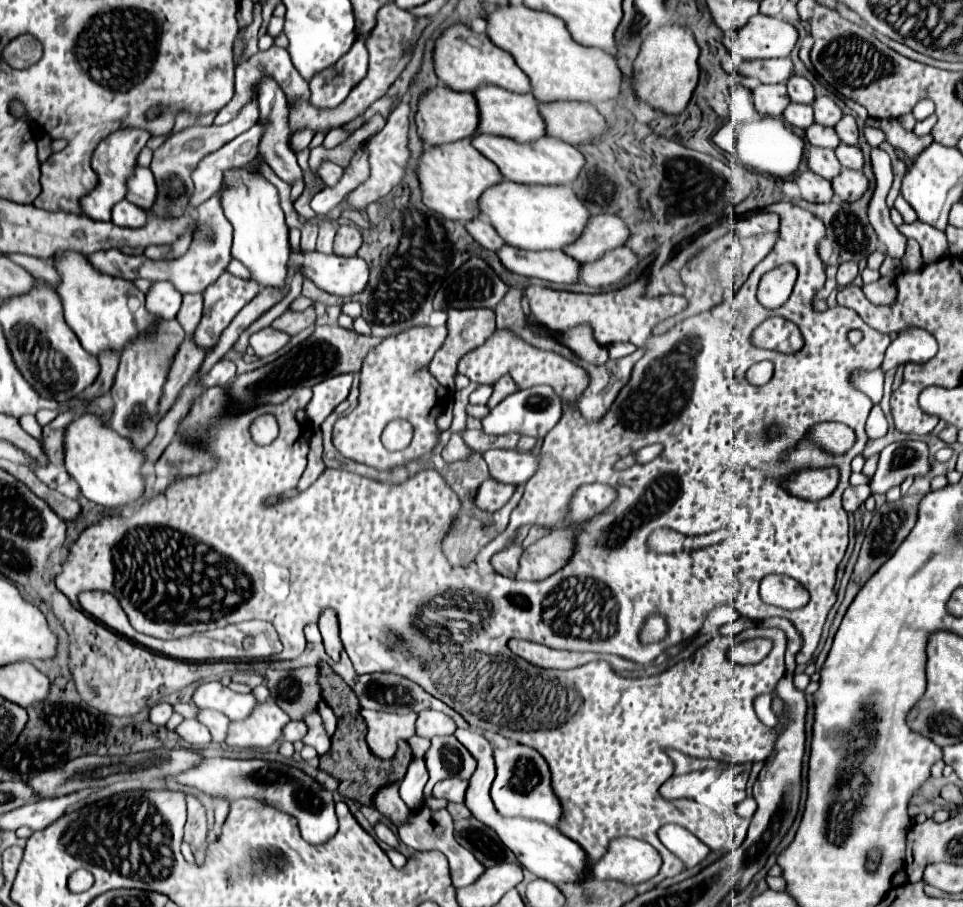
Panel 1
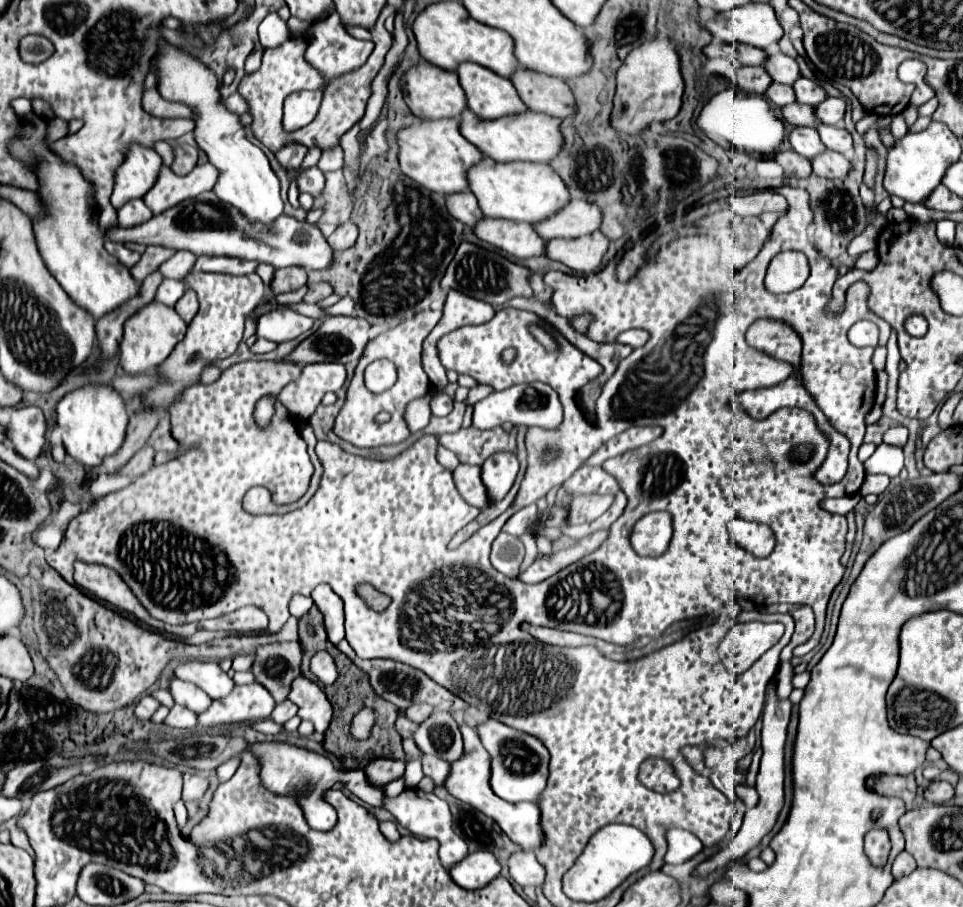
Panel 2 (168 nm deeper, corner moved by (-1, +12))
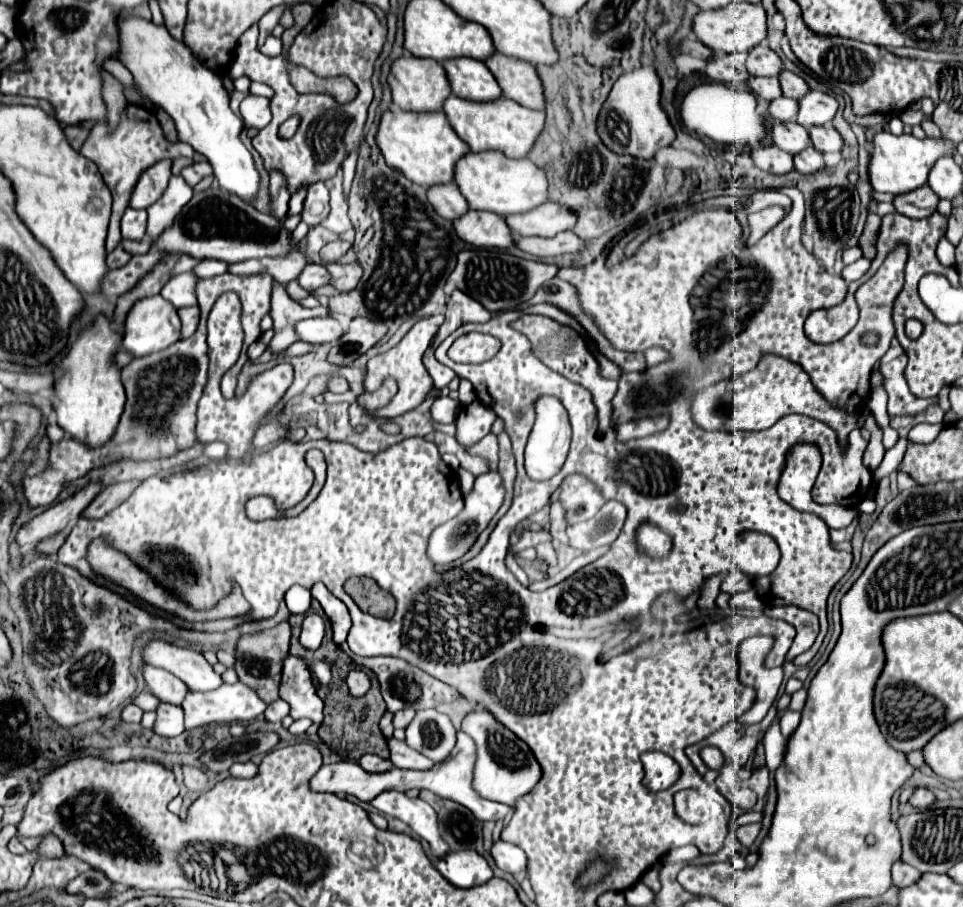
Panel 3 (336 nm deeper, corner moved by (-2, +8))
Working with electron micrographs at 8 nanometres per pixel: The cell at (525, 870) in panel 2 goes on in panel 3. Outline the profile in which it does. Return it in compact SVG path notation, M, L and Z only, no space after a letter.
M502 840L494 842L492 856L496 860L496 866L500 870L512 874L512 876L516 876L520 872L526 872L526 868L528 868L526 854L518 846L514 846L514 844L508 844L508 842L502 842Z

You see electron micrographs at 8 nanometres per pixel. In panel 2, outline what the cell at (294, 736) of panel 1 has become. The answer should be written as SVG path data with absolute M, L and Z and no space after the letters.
M285 700L283 704L277 704L275 710L271 712L271 718L277 722L277 724L285 724L289 718L293 718L297 714L297 708L291 700Z

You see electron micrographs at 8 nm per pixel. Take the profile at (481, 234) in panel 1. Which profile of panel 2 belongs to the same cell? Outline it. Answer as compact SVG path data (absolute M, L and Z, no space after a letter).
M471 190L455 192L455 194L445 196L445 206L447 206L449 214L455 220L459 220L459 222L463 222L467 226L471 226L471 224L475 224L475 220L483 218L483 214L479 210L479 204L477 204L477 200L475 200Z

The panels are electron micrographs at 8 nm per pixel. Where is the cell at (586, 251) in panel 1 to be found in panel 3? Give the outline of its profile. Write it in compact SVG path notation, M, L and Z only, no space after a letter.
M548 202L532 212L506 216L508 226L516 236L556 236L558 232L572 230L576 226L576 214L562 204Z

